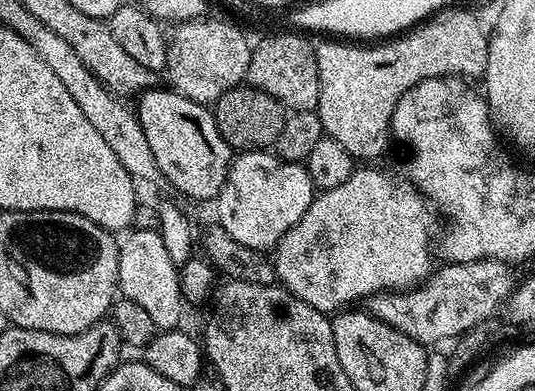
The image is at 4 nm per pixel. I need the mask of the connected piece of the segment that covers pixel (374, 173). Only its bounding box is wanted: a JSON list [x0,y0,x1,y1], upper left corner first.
[274,169,439,312]

